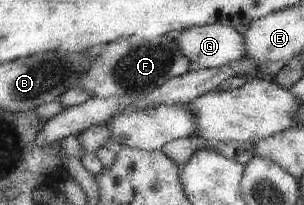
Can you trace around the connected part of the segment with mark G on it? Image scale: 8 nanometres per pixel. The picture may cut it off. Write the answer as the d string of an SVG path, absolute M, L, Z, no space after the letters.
M222 23L186 29L178 37L178 45L192 67L222 67L247 57L245 36Z

